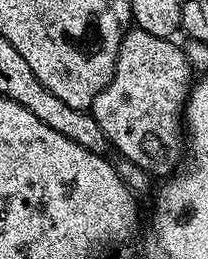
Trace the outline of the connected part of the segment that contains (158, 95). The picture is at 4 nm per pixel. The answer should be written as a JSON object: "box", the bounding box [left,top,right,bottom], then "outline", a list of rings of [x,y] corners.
{"box":[92,29,192,176],"outline":[[[127,29],[122,35],[112,80],[96,96],[92,107],[96,124],[100,124],[107,143],[111,147],[115,146],[132,165],[139,166],[150,174],[162,174],[161,176],[175,173],[184,158],[184,111],[192,77],[190,78],[190,62],[176,43],[177,41],[168,38],[152,36],[152,32]]]}

